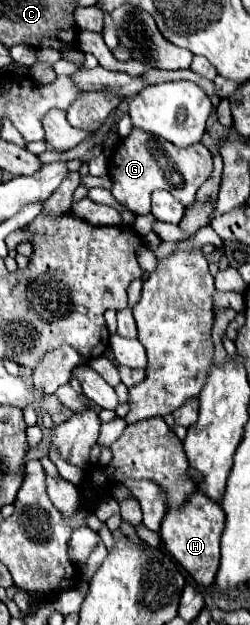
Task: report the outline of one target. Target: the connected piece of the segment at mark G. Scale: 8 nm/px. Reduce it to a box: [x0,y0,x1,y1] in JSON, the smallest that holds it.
[109,129,213,215]

